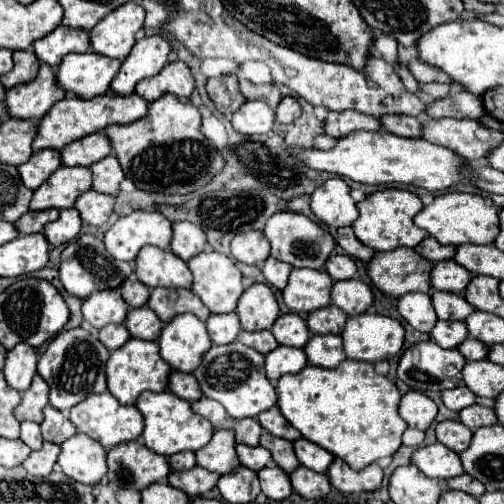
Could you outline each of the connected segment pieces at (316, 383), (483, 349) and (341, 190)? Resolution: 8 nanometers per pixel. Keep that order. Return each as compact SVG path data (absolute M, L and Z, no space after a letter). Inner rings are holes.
M344 360L338 368L328 370L320 366L306 366L298 374L284 374L280 382L276 384L278 400L280 400L280 412L282 416L310 442L322 446L324 450L332 452L334 456L346 460L350 468L362 470L374 460L382 456L392 456L400 448L402 432L408 428L408 424L398 414L398 402L400 392L398 388L386 378L374 372L374 366L370 362L358 362L358 360Z
M466 338L460 346L458 346L460 354L466 358L466 360L482 360L482 358L468 358L468 356L488 356L488 350L490 346L484 344L484 342L478 342L476 338Z
M342 178L326 180L312 194L312 212L330 228L350 226L358 218L356 202L350 196L350 186Z

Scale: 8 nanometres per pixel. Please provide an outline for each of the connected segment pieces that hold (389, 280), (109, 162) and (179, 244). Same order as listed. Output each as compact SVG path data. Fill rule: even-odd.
M400 246L388 252L376 252L368 262L368 276L386 296L400 298L408 292L430 292L428 276L432 266L430 260Z
M114 154L98 160L90 168L92 168L92 178L94 178L94 184L92 184L94 190L102 194L118 194L120 182L124 180L124 172Z
M176 222L172 228L174 228L174 236L172 236L170 250L178 258L190 260L196 254L206 250L206 234L196 224L192 224L192 222Z

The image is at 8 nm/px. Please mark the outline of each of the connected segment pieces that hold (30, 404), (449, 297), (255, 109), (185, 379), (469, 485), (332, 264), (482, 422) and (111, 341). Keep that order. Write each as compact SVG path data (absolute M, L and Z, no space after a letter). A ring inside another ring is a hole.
M36 374L32 380L32 386L22 394L22 402L16 406L14 416L24 422L24 420L32 420L32 422L42 422L44 420L44 406L48 404L48 384Z
M442 290L432 292L432 304L438 318L442 320L466 320L474 312L474 306L468 304L462 294L452 294Z
M248 102L232 116L232 126L240 134L266 134L274 128L276 112L266 102Z
M176 370L170 372L168 390L172 394L176 394L178 398L188 400L188 402L194 402L194 400L202 398L202 390L198 386L198 380L194 380L194 376L186 374L186 372L176 372Z
M462 474L462 476L456 476L456 478L450 478L450 480L448 480L448 486L454 488L454 490L464 490L464 492L476 496L476 498L482 496L482 494L486 492L486 488L484 488L478 480L474 480L472 476L468 476L468 474ZM474 486L482 486L482 488L474 488Z
M332 254L326 260L326 272L330 274L332 280L347 280L350 279L350 274L356 276L356 264L346 254Z
M472 404L470 408L464 408L460 412L460 422L464 426L468 426L470 430L476 430L476 428L482 428L482 426L492 426L496 424L496 414L492 408L486 408L486 406L480 406L480 404Z
M108 324L100 330L100 342L112 352L116 348L120 348L126 340L130 338L128 330L124 324Z

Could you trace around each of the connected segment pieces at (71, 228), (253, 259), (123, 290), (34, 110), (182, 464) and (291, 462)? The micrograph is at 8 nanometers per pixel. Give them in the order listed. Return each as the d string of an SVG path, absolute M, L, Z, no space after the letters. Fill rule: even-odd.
M64 208L60 212L60 218L44 226L44 236L52 246L66 244L78 236L82 228L82 218L78 216L76 208Z
M240 232L232 240L232 256L244 264L262 264L270 256L270 244L264 232Z
M126 280L122 286L120 286L120 294L122 298L128 302L128 306L132 308L138 308L138 306L144 306L148 296L150 296L150 288L142 282L134 282L134 280Z
M42 64L38 76L32 82L18 84L8 90L6 106L10 118L40 120L52 108L52 104L56 104L64 96L66 92L58 88L56 82L56 70Z
M178 452L178 454L170 456L168 462L170 462L172 470L190 470L192 466L196 466L194 452Z
M264 432L262 438L260 438L260 444L272 452L272 460L274 460L286 474L294 472L294 470L300 466L300 462L296 460L292 442L284 440L284 438L276 438L276 436Z

